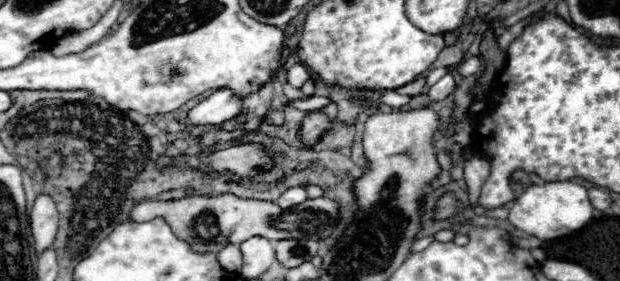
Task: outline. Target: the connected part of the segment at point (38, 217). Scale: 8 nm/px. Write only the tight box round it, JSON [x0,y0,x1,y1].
[29,194,59,254]

